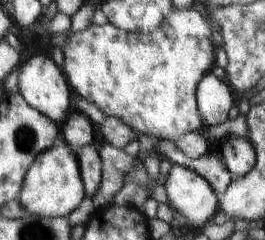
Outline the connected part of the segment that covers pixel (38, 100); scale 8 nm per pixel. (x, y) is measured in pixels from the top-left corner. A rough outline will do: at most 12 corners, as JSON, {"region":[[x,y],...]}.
{"region":[[33,52],[18,72],[26,103],[61,127],[73,91]]}

